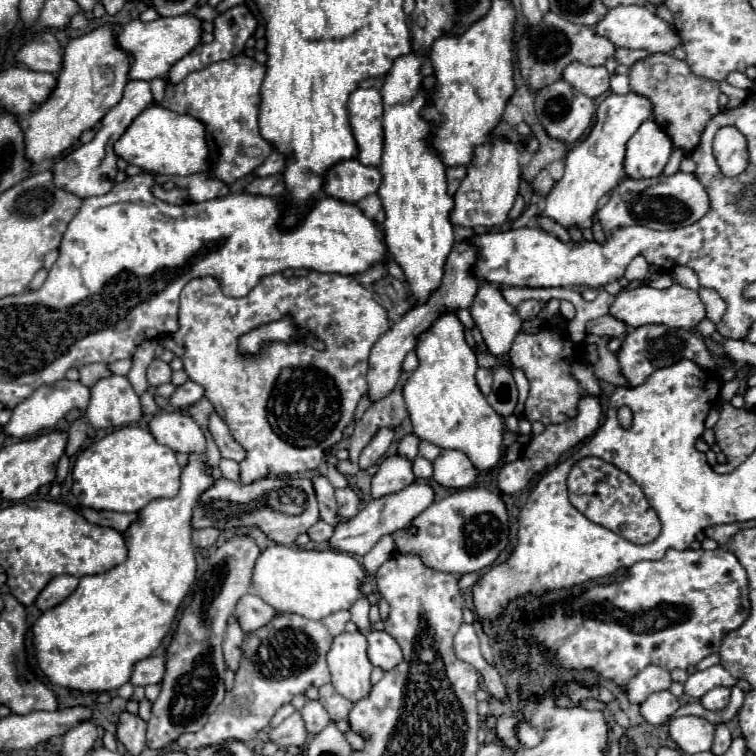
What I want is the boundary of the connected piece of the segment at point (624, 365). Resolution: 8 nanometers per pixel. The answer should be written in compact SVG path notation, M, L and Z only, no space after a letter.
M639 326L627 334L619 350L621 372L627 376L631 386L641 386L641 382L657 370L657 366L645 358L645 342L649 342L649 326Z

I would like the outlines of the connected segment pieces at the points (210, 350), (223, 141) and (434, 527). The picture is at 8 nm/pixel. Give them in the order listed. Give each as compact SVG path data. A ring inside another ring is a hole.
M311 272L305 278L285 278L271 274L243 298L229 298L221 292L213 276L195 278L181 290L179 330L173 340L185 350L183 370L189 380L203 386L205 396L213 402L215 412L225 420L233 438L247 450L247 458L239 462L241 482L249 484L267 476L295 476L315 470L325 456L325 450L343 440L343 430L353 420L359 400L367 394L367 358L373 344L389 330L389 318L381 304L377 304L369 290L365 290L353 276ZM291 314L303 332L313 332L325 342L325 350L315 350L305 344L275 342L263 346L259 356L243 356L237 350L241 334L279 320Z
M235 56L223 62L215 62L203 70L191 72L183 82L169 84L165 90L163 108L189 114L203 122L205 140L211 154L211 172L231 186L235 180L253 172L271 152L273 146L261 138L257 114L259 114L259 88L265 78L265 66L257 64L249 56ZM255 148L259 156L249 156L247 152Z
M467 488L449 494L441 502L433 502L421 516L417 516L409 528L417 528L417 534L409 534L407 528L395 534L395 546L401 552L417 552L429 568L467 574L479 572L491 566L509 542L509 516L505 502L499 494L487 488Z

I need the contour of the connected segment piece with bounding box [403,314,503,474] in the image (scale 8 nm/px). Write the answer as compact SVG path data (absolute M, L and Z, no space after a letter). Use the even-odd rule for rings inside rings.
M443 314L419 336L415 352L419 368L411 372L403 386L415 436L443 450L461 450L473 458L473 466L477 466L481 474L491 474L503 460L503 420L487 404L475 382L477 358L463 338L463 324L459 318L455 314Z

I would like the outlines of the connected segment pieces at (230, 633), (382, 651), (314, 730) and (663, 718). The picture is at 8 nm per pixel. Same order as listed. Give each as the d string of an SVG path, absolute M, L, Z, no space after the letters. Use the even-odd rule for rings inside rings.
M235 616L229 618L229 626L227 626L227 634L223 640L223 656L225 656L225 666L233 672L237 672L239 668L239 660L241 660L241 642L243 642L243 630L239 628L239 622Z
M373 630L367 636L367 642L369 642L367 656L369 656L373 666L377 666L381 670L391 670L391 668L395 668L401 662L401 658L403 658L401 648L387 632Z
M309 700L309 702L301 708L301 716L303 716L303 720L305 720L307 732L313 734L313 736L319 734L319 732L331 722L327 710L321 706L319 700Z
M669 690L653 692L649 694L649 698L645 698L645 702L639 704L639 712L649 724L667 722L677 708L679 708L679 702Z

